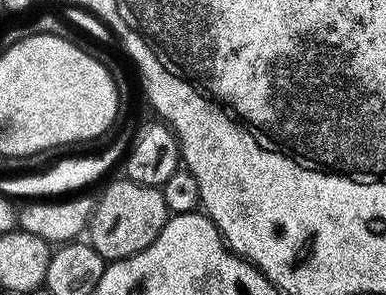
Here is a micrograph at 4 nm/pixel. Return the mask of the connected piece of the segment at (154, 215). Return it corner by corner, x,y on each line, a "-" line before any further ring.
120,179
100,195
99,201
97,197
85,233
90,245
108,262
124,261
154,243
168,216
162,188

